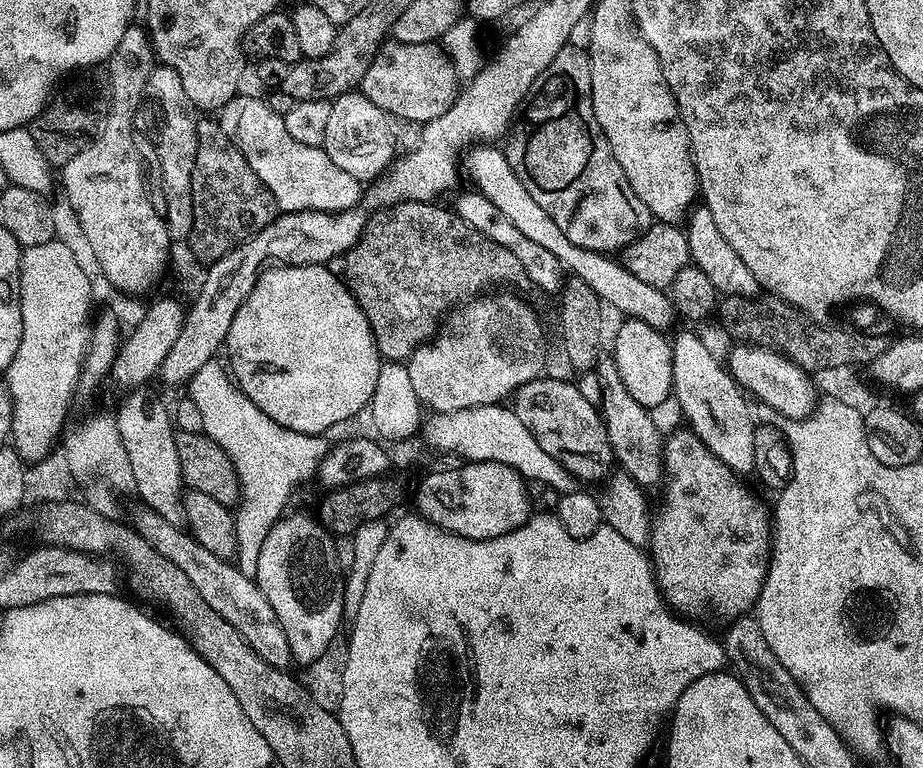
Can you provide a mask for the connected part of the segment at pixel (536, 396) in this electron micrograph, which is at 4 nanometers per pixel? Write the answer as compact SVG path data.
M545 376L537 377L516 389L512 409L540 447L558 460L577 481L598 482L614 468L615 456L603 417L597 405L586 401L579 385Z

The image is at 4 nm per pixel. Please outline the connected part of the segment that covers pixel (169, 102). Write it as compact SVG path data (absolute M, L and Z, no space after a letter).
M157 66L148 79L147 99L156 107L156 164L160 167L160 192L164 195L162 219L168 231L169 241L187 241L190 226L194 222L192 205L192 175L194 154L198 154L198 110L186 98L182 78L172 68Z

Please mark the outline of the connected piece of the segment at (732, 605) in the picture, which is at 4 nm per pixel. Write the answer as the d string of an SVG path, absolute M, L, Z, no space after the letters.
M677 430L667 437L664 463L668 494L660 517L657 515L652 525L650 556L665 599L673 609L681 610L694 607L696 596L705 596L724 608L728 618L751 613L764 585L772 554L770 528L764 525L759 506L744 489L741 477L723 464L691 430Z

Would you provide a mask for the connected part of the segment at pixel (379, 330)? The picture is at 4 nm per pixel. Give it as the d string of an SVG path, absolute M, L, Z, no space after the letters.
M403 198L389 208L380 208L364 221L364 229L352 248L344 253L346 270L342 277L352 297L358 302L362 314L370 322L376 348L388 362L406 362L414 352L433 339L440 316L455 304L472 302L479 292L495 284L516 284L525 279L524 267L506 246L490 242L486 234L474 230L456 215L451 207L439 208L439 203Z

